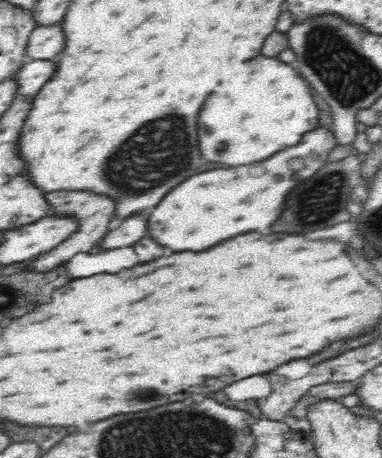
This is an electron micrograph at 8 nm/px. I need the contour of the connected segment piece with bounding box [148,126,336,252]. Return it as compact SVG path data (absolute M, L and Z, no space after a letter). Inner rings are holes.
M320 126L308 134L304 142L290 146L268 160L256 162L252 168L236 166L224 170L208 170L184 180L184 184L176 186L176 190L172 190L168 198L164 198L150 214L150 236L178 252L200 252L244 232L256 230L270 234L270 226L286 210L288 196L323 168L329 161L335 142L334 137Z

